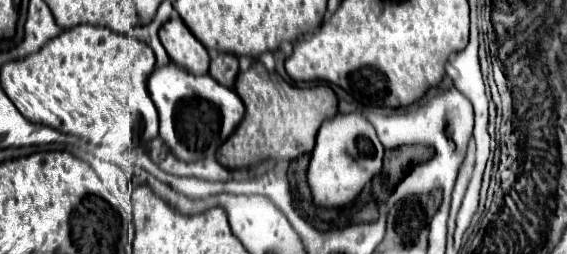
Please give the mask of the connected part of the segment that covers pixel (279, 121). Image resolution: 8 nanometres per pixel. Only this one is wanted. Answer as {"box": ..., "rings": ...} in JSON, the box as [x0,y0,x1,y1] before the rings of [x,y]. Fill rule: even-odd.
{"box":[216,59,338,169],"rings":[[[254,59],[248,71],[238,75],[234,91],[246,105],[246,115],[238,129],[222,143],[216,157],[228,169],[246,169],[262,159],[292,161],[314,149],[316,133],[322,121],[338,113],[336,95],[328,85],[300,89],[286,83],[280,75],[272,75],[260,59]]]}

